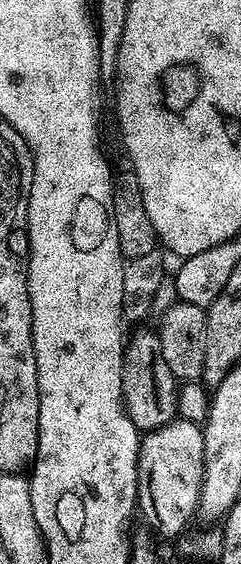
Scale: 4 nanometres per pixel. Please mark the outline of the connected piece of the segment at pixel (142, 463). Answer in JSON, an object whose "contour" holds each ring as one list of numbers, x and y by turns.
{"contour":[[175,419,164,427,149,430,138,447,138,509,162,537,177,539,199,512,198,500,204,479,204,435,202,426]]}

